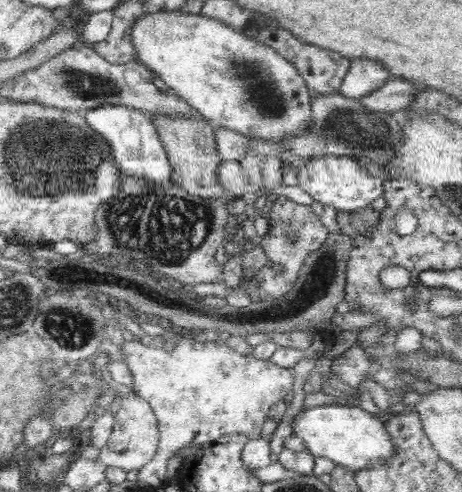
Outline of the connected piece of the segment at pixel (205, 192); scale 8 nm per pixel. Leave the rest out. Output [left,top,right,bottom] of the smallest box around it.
[154,119,235,204]

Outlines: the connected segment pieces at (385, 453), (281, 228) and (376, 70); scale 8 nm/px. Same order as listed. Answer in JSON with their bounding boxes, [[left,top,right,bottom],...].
[[293,402,402,473],[255,197,329,301],[340,58,391,99]]

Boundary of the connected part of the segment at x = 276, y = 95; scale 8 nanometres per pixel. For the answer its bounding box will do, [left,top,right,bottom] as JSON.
[134,14,318,142]

